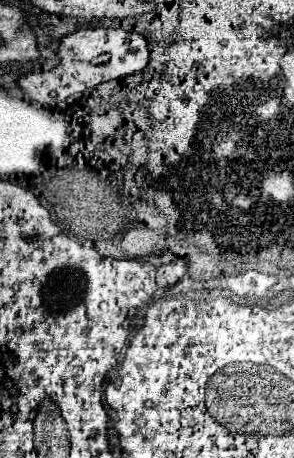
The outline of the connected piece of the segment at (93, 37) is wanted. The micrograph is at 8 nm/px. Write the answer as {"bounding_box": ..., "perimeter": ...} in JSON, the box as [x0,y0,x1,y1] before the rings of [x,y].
{"bounding_box":[17,29,149,105],"perimeter":[[[79,29],[59,39],[59,65],[49,71],[25,73],[17,79],[17,85],[29,101],[49,105],[67,99],[79,91],[95,87],[109,79],[119,79],[141,71],[149,61],[147,41],[137,33],[127,33],[123,29]]]}

